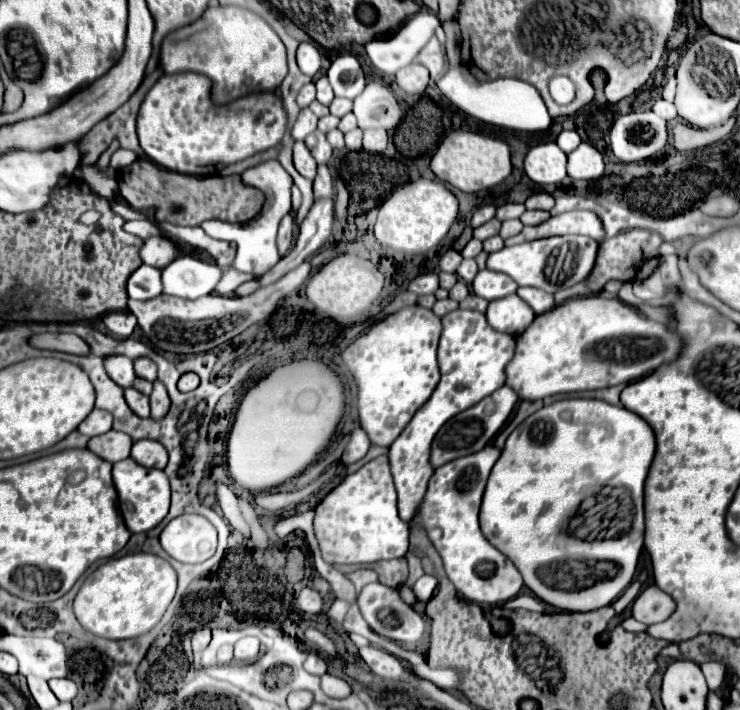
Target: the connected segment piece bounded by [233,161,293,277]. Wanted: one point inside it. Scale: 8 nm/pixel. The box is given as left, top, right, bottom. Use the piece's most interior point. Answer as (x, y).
(259, 254)

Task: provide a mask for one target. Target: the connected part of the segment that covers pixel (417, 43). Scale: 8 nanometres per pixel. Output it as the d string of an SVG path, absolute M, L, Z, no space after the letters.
M419 11L391 37L369 41L365 45L365 51L379 71L393 75L401 67L413 63L413 59L427 45L437 27L439 19L433 11Z

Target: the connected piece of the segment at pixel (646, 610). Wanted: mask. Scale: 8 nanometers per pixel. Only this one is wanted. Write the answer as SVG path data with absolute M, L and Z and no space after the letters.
M657 585L647 587L633 603L633 617L645 625L655 625L675 613L675 601Z

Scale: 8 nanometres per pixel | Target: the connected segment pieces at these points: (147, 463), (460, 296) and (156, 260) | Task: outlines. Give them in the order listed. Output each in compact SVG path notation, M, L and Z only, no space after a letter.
M141 439L141 441L133 443L131 457L143 467L165 469L165 465L167 465L167 451L165 451L165 447L159 441Z
M459 279L459 281L455 283L455 287L449 291L449 297L455 299L455 301L463 301L467 295L469 295L469 285L463 283L463 279Z
M159 235L159 237L151 237L145 241L145 245L141 247L141 259L143 263L163 269L167 267L167 263L171 259L177 257L177 247L173 241L169 241L167 237Z

